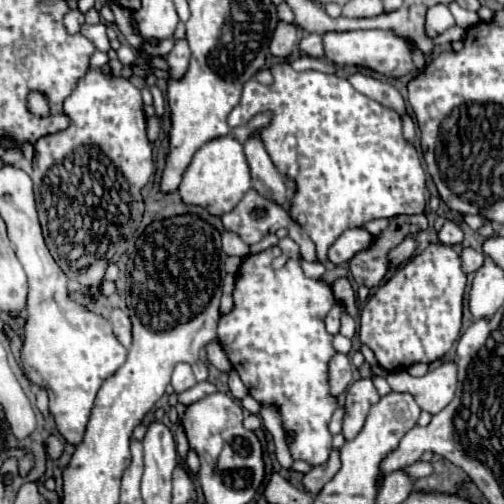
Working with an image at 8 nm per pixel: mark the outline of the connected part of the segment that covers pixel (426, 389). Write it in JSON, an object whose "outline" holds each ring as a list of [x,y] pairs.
{"outline":[[[443,363],[435,369],[431,369],[423,377],[413,377],[407,371],[391,373],[391,375],[387,375],[387,381],[389,381],[393,391],[411,393],[423,411],[435,415],[445,405],[449,405],[449,401],[455,395],[457,365]]]}

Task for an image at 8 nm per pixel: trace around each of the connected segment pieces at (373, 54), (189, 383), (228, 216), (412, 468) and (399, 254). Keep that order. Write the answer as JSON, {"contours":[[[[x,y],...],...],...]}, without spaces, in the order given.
{"contours":[[[[345,31],[345,33],[327,33],[323,35],[323,45],[325,45],[325,57],[333,61],[335,65],[357,65],[365,67],[371,71],[377,71],[385,77],[405,77],[409,75],[413,67],[411,59],[411,43],[391,31]]],[[[179,363],[179,365],[175,367],[175,371],[173,371],[173,379],[171,379],[173,389],[175,389],[177,393],[181,393],[181,391],[191,389],[195,383],[197,383],[197,381],[195,381],[195,377],[193,377],[191,367],[189,367],[187,363]]],[[[249,189],[249,193],[245,193],[245,197],[235,205],[235,209],[231,209],[229,213],[223,213],[223,215],[221,215],[221,221],[223,221],[223,227],[225,227],[225,229],[239,233],[241,239],[243,239],[245,243],[249,243],[249,245],[261,241],[261,239],[263,239],[267,233],[271,233],[271,231],[275,233],[277,229],[287,227],[287,229],[291,231],[293,239],[297,241],[297,245],[301,247],[303,259],[305,259],[305,261],[317,261],[315,243],[309,239],[309,235],[303,231],[303,227],[291,219],[291,215],[289,215],[289,211],[287,211],[285,207],[281,207],[281,205],[277,205],[275,201],[271,201],[271,199],[263,197],[263,195],[259,195],[255,189]]],[[[417,461],[417,463],[413,463],[413,465],[407,465],[403,471],[405,471],[409,477],[419,479],[419,477],[427,477],[427,475],[431,475],[431,473],[433,473],[433,467],[431,467],[431,463]]],[[[407,237],[405,241],[401,241],[395,249],[391,249],[389,253],[387,253],[387,265],[389,267],[399,267],[401,263],[405,263],[405,261],[409,261],[409,257],[413,255],[413,251],[415,251],[415,241],[411,239],[411,237]]]]}

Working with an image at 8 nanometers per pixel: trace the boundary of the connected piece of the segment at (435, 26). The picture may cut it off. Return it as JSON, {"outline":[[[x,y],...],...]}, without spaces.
{"outline":[[[433,5],[427,9],[427,23],[425,31],[429,37],[437,37],[443,31],[447,31],[451,25],[455,25],[455,19],[447,5]]]}

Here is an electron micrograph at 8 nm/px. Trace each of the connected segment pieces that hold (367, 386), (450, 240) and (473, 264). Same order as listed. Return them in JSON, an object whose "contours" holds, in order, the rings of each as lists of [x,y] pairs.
{"contours":[[[[359,379],[355,381],[345,395],[345,417],[343,417],[343,437],[345,441],[351,441],[363,427],[365,417],[369,413],[369,407],[379,401],[379,393],[373,389],[371,379]]],[[[445,221],[443,229],[439,231],[439,241],[443,245],[457,245],[457,243],[461,243],[463,241],[461,227],[457,223],[453,223],[453,221]]],[[[463,249],[461,251],[461,265],[463,265],[463,273],[475,273],[481,265],[483,265],[483,253],[475,251],[475,249]]]]}

